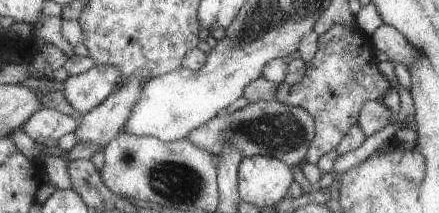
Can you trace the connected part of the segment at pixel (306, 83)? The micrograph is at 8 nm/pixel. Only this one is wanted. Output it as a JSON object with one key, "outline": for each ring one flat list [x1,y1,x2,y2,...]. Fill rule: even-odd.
{"outline":[[332,25,326,33,318,36,318,51,310,61,305,62,302,81,295,85,286,82,277,84,275,99,290,107,306,109,316,122,316,135,306,155,309,163,316,164,322,155,336,149,350,127,357,123,362,105,366,101,381,101,384,93,392,87,378,70,375,50,373,38,358,26]]}

